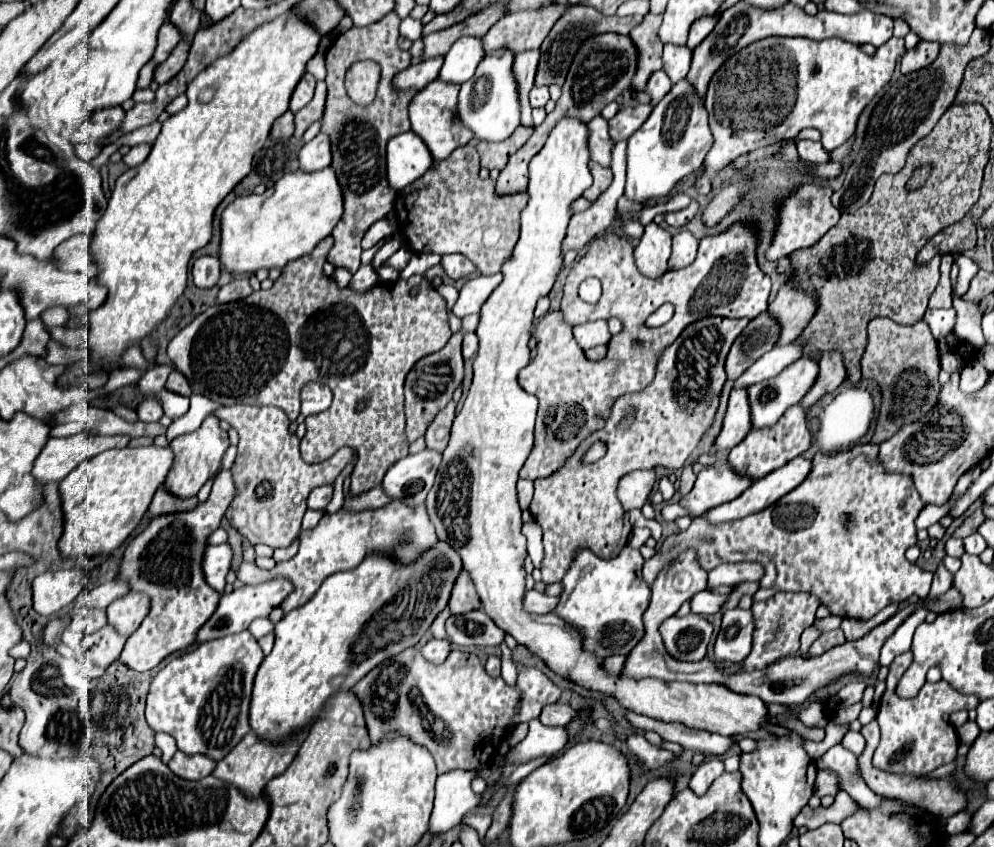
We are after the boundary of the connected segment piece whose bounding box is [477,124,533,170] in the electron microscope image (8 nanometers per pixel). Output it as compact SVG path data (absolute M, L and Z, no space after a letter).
M519 126L507 140L503 142L479 142L477 144L477 152L481 156L481 166L487 168L487 170L503 170L509 156L515 154L525 142L527 138L533 134L533 128L527 128L527 126Z

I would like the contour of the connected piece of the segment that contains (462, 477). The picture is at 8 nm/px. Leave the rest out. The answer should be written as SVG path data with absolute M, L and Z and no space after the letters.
M563 118L557 122L557 126L551 130L545 146L541 152L533 156L533 162L529 162L529 202L527 208L521 212L521 238L513 250L511 260L505 262L501 268L503 272L503 282L493 290L489 300L481 308L481 320L477 326L477 336L479 336L479 352L473 362L473 384L471 390L465 398L465 404L461 412L453 420L451 428L451 438L447 448L443 450L441 466L437 468L437 478L435 484L429 492L427 498L427 512L429 518L437 530L439 540L449 542L453 550L463 560L465 570L469 570L477 594L481 598L481 608L493 618L493 622L515 636L519 644L525 644L533 654L545 660L545 664L577 684L599 690L603 694L615 696L623 708L645 714L663 722L681 722L691 728L701 728L709 732L717 732L723 736L737 736L737 734L747 734L759 730L763 724L769 720L769 708L765 702L759 698L753 698L749 694L733 694L727 686L717 686L717 684L689 684L689 682L665 682L665 680L655 680L655 678L645 678L645 680L633 680L633 678L619 678L619 676L609 676L607 672L601 670L601 660L593 658L591 652L581 650L581 634L563 622L559 616L553 614L527 614L521 608L521 598L525 592L525 570L523 570L523 558L525 558L525 536L521 532L523 520L521 520L521 508L517 502L517 480L519 480L519 470L525 464L531 448L533 448L533 426L535 426L535 416L537 416L537 398L525 392L517 384L517 372L529 364L529 334L531 334L531 322L533 322L533 310L535 304L541 296L549 294L559 270L561 270L561 242L565 238L565 230L571 218L569 204L579 198L585 188L591 186L593 176L589 170L589 128L585 122L579 118Z

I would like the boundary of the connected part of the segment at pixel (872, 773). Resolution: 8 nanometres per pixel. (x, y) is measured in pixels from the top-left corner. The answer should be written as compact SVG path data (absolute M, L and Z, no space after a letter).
M874 718L869 724L861 728L861 734L865 736L867 740L867 748L865 752L859 756L859 768L861 768L861 774L863 774L863 780L865 784L877 792L877 794L883 794L883 796L889 796L889 798L901 798L905 802L911 802L911 804L919 804L919 806L925 806L929 812L941 816L941 818L949 818L957 812L961 812L965 808L965 796L951 786L951 782L947 778L941 778L941 780L925 780L925 778L911 778L911 776L893 776L893 774L887 774L883 770L877 770L871 766L871 754L874 753L880 741L880 728L877 719Z

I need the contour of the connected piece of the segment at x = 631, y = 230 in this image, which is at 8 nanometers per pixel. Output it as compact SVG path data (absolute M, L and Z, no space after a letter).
M629 219L622 223L623 232L633 238L641 238L644 232L644 227L637 220Z

